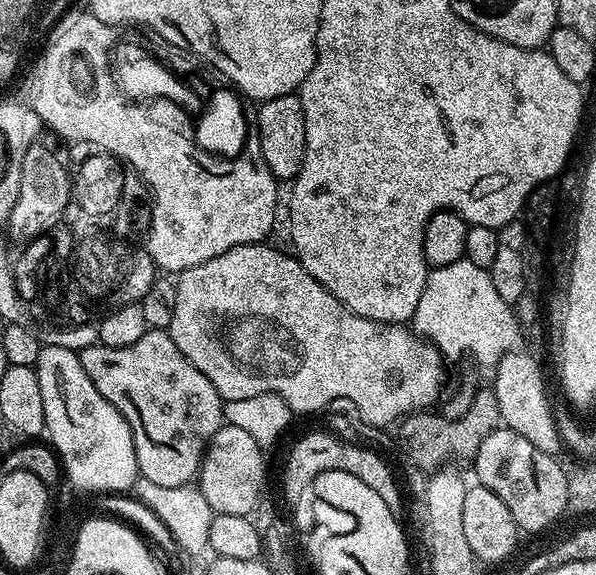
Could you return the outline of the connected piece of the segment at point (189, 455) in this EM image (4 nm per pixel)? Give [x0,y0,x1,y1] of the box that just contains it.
[77,329,224,487]

